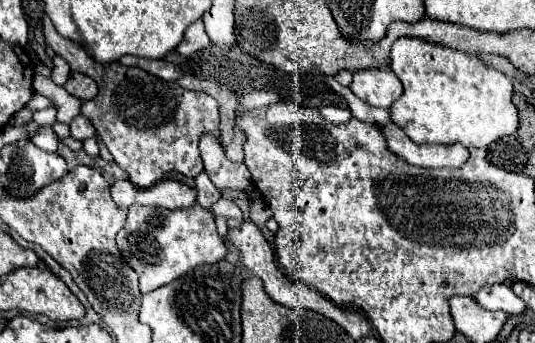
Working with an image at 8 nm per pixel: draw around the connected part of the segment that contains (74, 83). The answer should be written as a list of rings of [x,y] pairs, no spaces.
[[[71,73],[69,79],[67,79],[67,83],[65,83],[65,89],[67,89],[71,95],[75,95],[75,97],[79,97],[79,99],[83,99],[83,101],[93,99],[93,97],[99,93],[97,83],[95,83],[91,77],[81,75],[81,73]]]

